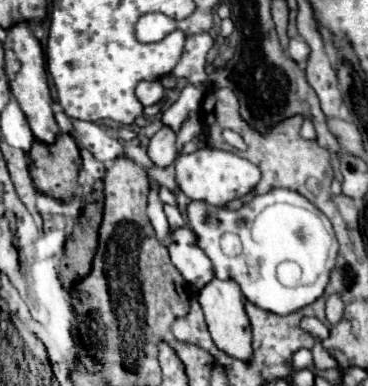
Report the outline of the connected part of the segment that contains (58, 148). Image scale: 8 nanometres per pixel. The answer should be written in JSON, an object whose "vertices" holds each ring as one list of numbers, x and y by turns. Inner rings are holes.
{"vertices":[[57,134,53,144,35,140,29,150,29,170,35,186,53,198,71,200,77,186,81,156,69,134]]}

